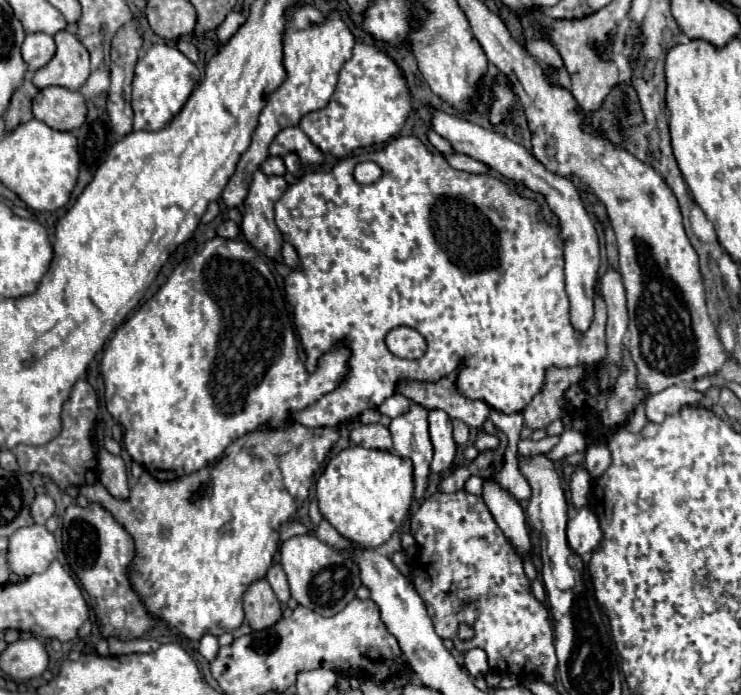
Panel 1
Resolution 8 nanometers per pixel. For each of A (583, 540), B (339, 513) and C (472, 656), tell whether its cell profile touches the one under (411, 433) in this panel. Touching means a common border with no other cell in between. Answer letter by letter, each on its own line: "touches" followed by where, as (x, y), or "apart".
A: apart
B: touches (412, 470)
C: apart

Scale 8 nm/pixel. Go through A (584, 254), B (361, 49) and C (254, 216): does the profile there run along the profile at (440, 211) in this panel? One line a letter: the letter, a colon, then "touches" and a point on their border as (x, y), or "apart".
A: touches (567, 293)
B: touches (370, 148)
C: touches (274, 214)

